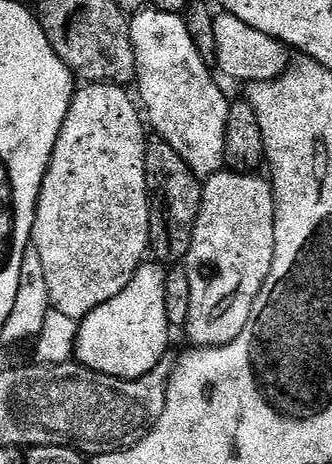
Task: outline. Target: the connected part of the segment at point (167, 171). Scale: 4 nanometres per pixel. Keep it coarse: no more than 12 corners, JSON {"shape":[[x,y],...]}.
{"shape":[[166,140],[144,144],[153,248],[183,244],[201,176]]}

